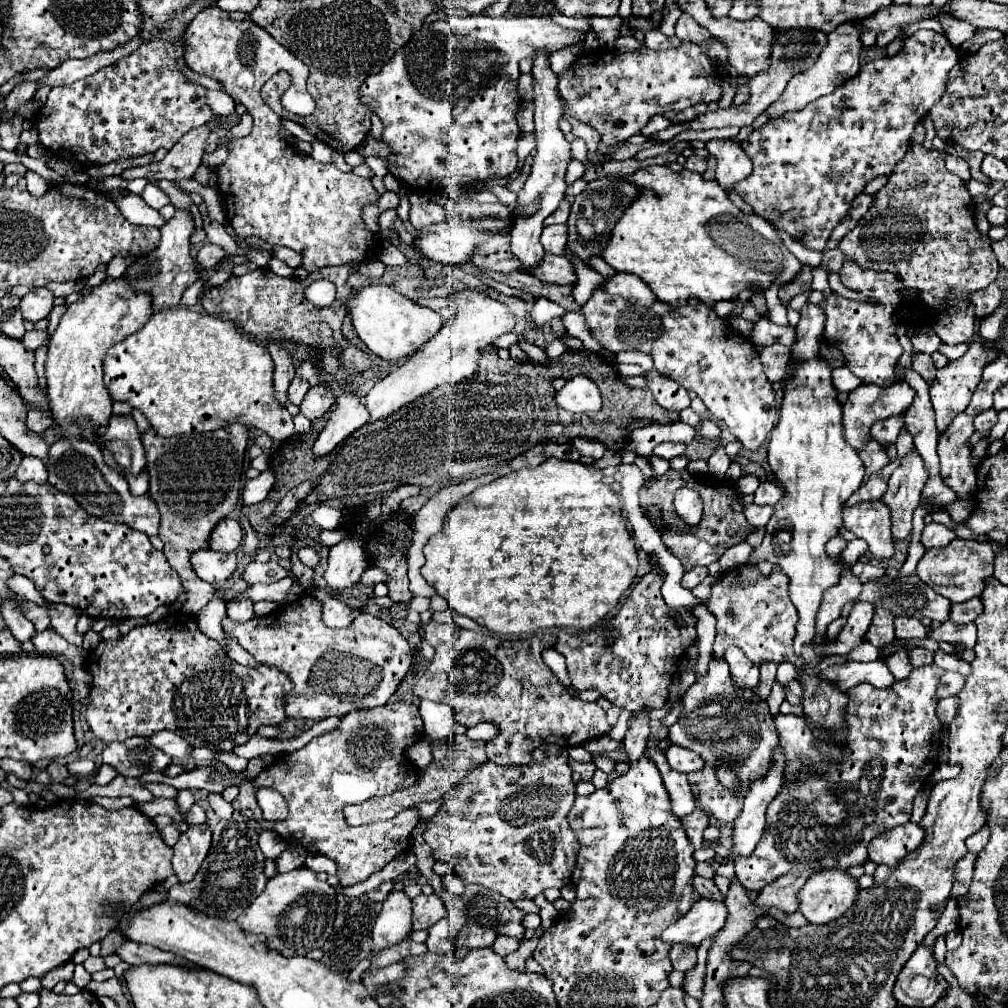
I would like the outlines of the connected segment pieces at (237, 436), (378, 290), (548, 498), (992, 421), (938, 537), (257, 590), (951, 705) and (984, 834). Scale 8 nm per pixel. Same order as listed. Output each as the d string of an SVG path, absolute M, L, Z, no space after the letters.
M231 424L215 432L187 434L181 438L163 438L157 436L153 428L149 428L141 434L141 440L147 456L147 472L151 478L149 496L157 502L161 512L159 538L165 542L163 552L171 568L175 568L175 572L181 576L187 594L183 612L195 616L211 600L215 588L195 576L189 556L199 548L209 548L207 542L213 526L239 504L247 428L243 424Z
M371 284L359 290L347 302L347 308L353 318L357 336L375 356L383 360L401 360L413 354L415 348L419 348L425 340L435 336L435 332L439 332L439 328L443 326L443 318L435 310L411 302L409 298L401 296L395 288L385 284Z
M549 458L543 464L539 464L537 468L523 468L523 470L511 472L503 478L493 480L487 486L481 486L481 488L473 490L471 494L463 496L447 512L441 532L437 532L435 536L429 538L429 542L423 548L423 554L425 554L427 562L423 564L421 574L427 580L427 584L431 584L449 602L449 606L457 614L467 616L467 618L475 620L477 624L483 624L489 630L499 632L499 634L529 634L529 632L553 628L553 626L589 630L619 604L621 596L635 582L637 568L639 568L637 550L635 550L633 538L627 530L627 522L621 514L619 494L615 494L607 484L603 484L603 474L599 468L591 468L591 466L581 464L581 462L567 462L567 460L559 460L559 458Z
M993 408L991 410L985 410L985 412L981 412L981 414L975 416L975 430L981 436L987 436L995 424L997 424L997 412Z
M931 522L925 526L923 536L921 536L921 544L925 548L935 548L935 546L947 546L957 534L953 530L949 530L945 524L937 524Z
M283 578L279 582L273 582L273 584L255 584L255 586L249 586L245 590L245 594L253 600L253 602L259 602L259 600L269 600L269 602L275 602L275 604L281 604L281 602L287 602L287 592L293 584L293 578Z
M955 696L953 698L943 698L939 700L939 706L937 706L937 716L941 718L941 722L947 726L951 724L951 720L955 718L955 712L959 710L959 704L955 704Z
M983 826L979 832L975 832L975 834L967 840L967 848L969 848L969 852L973 852L973 854L981 852L981 850L987 846L987 840L989 840L989 828Z

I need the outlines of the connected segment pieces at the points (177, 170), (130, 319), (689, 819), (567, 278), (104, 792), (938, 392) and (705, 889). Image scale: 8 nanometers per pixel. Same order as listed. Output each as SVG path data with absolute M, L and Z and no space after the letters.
M213 116L211 122L207 122L201 128L195 128L187 132L165 156L165 160L157 164L145 164L137 168L129 168L121 174L125 180L133 178L147 178L147 180L181 180L181 178L193 178L197 166L201 164L201 156L207 146L207 138L213 128L221 126L221 118Z
M107 278L95 286L87 296L69 304L63 314L55 334L49 342L49 358L45 364L49 408L55 426L65 438L81 438L79 422L89 416L93 426L99 428L111 418L111 396L103 382L103 358L107 350L125 340L125 336L135 334L151 318L151 300L143 292L131 292L121 278Z
M695 808L689 816L685 816L681 820L683 826L685 826L685 830L687 830L687 836L689 836L689 840L693 842L695 848L701 848L703 846L703 832L709 826L709 820L711 818L701 808Z
M545 252L543 262L537 264L535 268L531 268L531 276L547 282L547 284L573 284L575 282L575 270L571 266L571 262L561 254L551 254Z
M117 774L105 786L91 784L91 788L87 788L85 792L79 794L79 798L93 798L93 796L109 796L109 798L131 796L135 802L151 802L151 800L155 800L155 796L149 790L145 790L143 786L139 786L137 778L125 778L121 774Z
M975 340L975 342L969 344L969 350L965 352L965 356L961 356L959 360L951 360L945 368L937 370L937 376L931 382L929 392L931 392L931 402L933 402L933 408L935 408L935 414L937 414L937 430L939 432L945 432L949 428L951 420L967 408L971 394L975 392L975 388L981 380L983 368L991 360L995 360L995 356L997 356L997 350L995 350L993 344L983 344L981 340Z
M695 878L693 880L695 884L695 888L697 888L697 892L701 894L701 898L709 898L709 900L719 900L719 902L723 902L725 900L725 896L719 892L719 888L715 886L715 882L713 880L705 880L705 878Z

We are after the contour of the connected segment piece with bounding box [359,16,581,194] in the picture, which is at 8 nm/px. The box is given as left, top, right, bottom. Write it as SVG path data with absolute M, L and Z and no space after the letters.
M467 16L465 20L471 20L471 26L463 26L461 30L453 30L449 26L447 20L437 20L433 24L425 24L419 32L415 32L415 36L381 68L379 74L373 74L369 76L361 90L359 90L359 98L363 104L367 104L371 108L371 112L375 112L381 122L383 122L383 142L387 142L391 146L391 156L387 158L387 166L389 166L389 172L403 180L405 184L409 184L409 188L413 190L419 190L419 192L441 192L445 190L445 186L451 186L451 184L469 184L473 180L493 180L493 178L509 178L515 168L517 168L517 140L519 140L519 126L517 126L517 120L515 120L515 112L521 104L519 100L519 94L517 94L517 78L519 78L519 60L521 58L531 58L535 56L537 52L555 52L555 50L561 50L577 40L581 40L581 32L579 30L567 30L567 28L561 28L557 24L551 24L551 22L545 22L545 18L489 18L489 16Z

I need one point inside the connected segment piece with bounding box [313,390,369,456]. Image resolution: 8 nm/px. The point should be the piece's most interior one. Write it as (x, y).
(349, 414)

